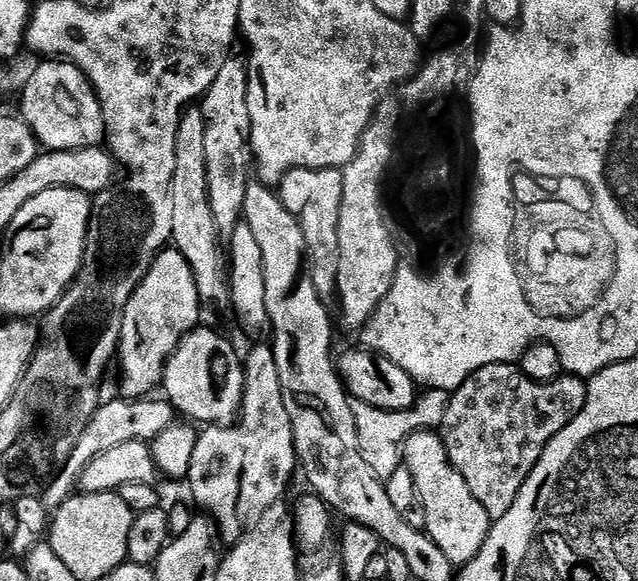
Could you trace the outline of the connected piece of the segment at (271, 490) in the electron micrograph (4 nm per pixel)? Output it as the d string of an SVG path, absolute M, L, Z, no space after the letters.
M270 343L257 345L245 356L243 378L241 415L237 422L230 426L207 426L199 432L191 469L185 478L186 483L191 483L190 499L203 507L200 509L218 526L220 537L224 541L231 540L230 542L242 540L252 522L258 521L265 510L284 499L287 483L290 482L291 475L297 472L293 426L289 422L289 410L285 410L281 378L277 378L277 362L273 358Z

